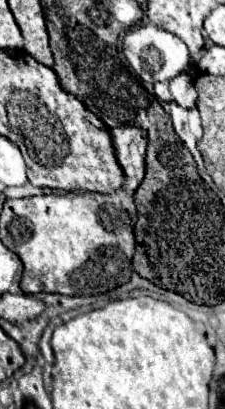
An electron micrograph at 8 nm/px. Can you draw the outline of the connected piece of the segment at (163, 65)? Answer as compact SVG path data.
M150 23L128 31L124 35L122 49L124 49L124 55L130 63L130 67L144 83L170 81L172 77L180 75L186 69L186 61L188 61L186 45L182 45L182 39L178 39L172 33L166 33L164 29L158 29L156 25L150 25Z

